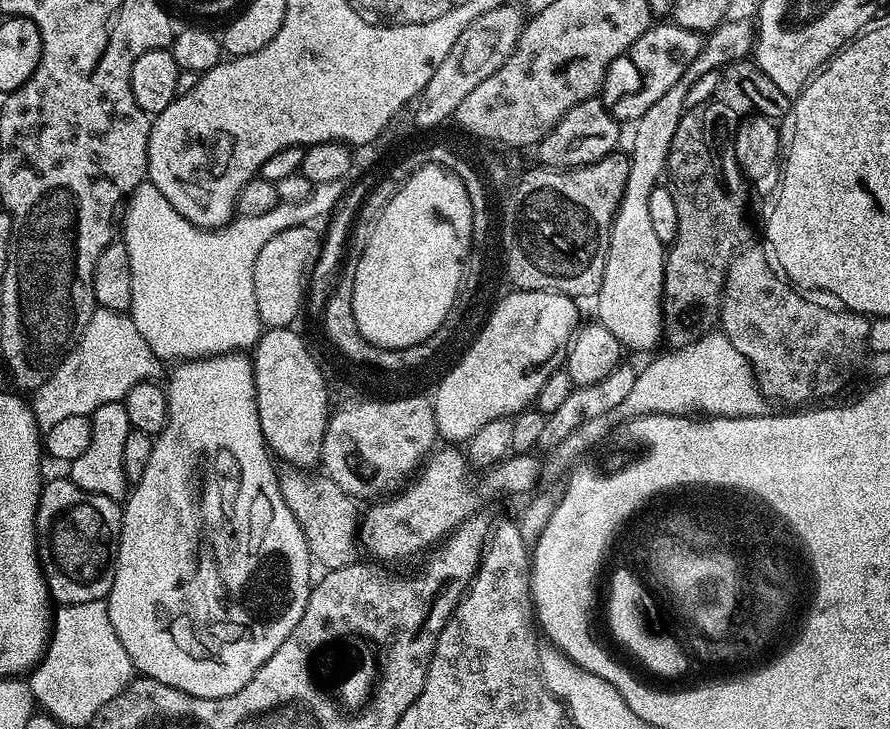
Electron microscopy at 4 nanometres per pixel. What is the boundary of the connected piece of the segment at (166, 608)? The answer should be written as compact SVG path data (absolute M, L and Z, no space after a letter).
M239 351L225 352L222 356L186 360L173 368L176 369L166 376L168 421L160 435L152 441L150 462L146 462L142 478L135 481L122 504L122 526L114 582L106 601L114 630L140 676L166 682L166 686L174 686L186 694L194 694L194 698L226 698L230 694L238 694L238 690L242 690L242 686L246 686L246 682L250 682L250 678L258 674L270 654L274 654L274 650L278 650L278 646L282 646L282 642L290 638L290 630L298 626L298 618L302 618L302 610L306 610L308 595L312 592L314 561L294 514L290 514L290 506L286 506L286 498L282 498L282 490L276 477L278 470L276 466L272 466L273 457L258 422L251 359Z

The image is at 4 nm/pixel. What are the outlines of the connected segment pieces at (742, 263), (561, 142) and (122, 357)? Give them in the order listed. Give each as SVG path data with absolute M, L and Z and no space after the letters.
M748 248L745 250L737 251L736 255L732 259L732 265L728 267L728 273L726 274L726 282L724 283L724 298L720 302L720 323L719 327L726 334L726 338L730 338L730 342L734 342L734 347L741 352L746 358L746 362L750 362L752 371L756 374L756 381L760 387L760 393L768 397L769 401L775 402L776 400L780 404L788 404L791 400L812 400L808 402L824 402L827 396L832 396L835 392L840 392L844 388L844 383L855 374L860 368L860 363L864 360L864 355L868 352L868 335L871 334L872 328L870 325L869 317L859 313L850 312L847 310L841 310L839 307L827 308L824 304L819 304L816 300L807 300L803 296L803 291L792 290L796 292L752 292L752 288L748 284L772 284L778 277L778 272L775 267L770 263L769 257L759 252L756 248Z
M593 98L586 102L578 102L535 145L534 152L540 155L539 163L546 168L577 168L583 164L593 164L602 158L606 158L610 153L617 151L620 140L621 121L612 117L609 105L603 104L600 98Z
M97 307L76 343L35 389L30 403L36 425L45 433L60 419L89 417L106 402L123 401L126 393L138 382L159 379L164 372L162 367L163 363L153 354L131 315Z

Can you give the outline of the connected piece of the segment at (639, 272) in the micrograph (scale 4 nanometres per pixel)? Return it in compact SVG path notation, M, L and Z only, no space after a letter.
M725 19L724 23L719 24L717 28L713 28L711 32L707 33L698 58L694 58L694 62L690 62L686 74L682 74L682 78L678 78L678 82L674 82L674 86L670 86L670 90L666 90L666 94L662 94L662 98L658 98L658 102L654 102L654 106L650 106L650 110L646 110L646 114L642 114L642 118L634 121L636 133L632 136L630 174L626 178L620 205L616 208L616 217L612 220L606 270L602 274L602 286L594 297L596 312L600 315L597 316L599 323L604 324L606 330L610 330L610 334L614 334L614 338L618 338L625 349L637 348L640 352L649 351L648 353L651 353L653 351L651 348L656 343L661 343L664 335L664 315L662 314L660 299L664 293L664 253L666 245L658 238L658 234L654 234L654 230L650 226L650 194L661 183L668 167L670 142L674 142L674 134L678 131L678 122L682 122L687 109L686 92L690 90L694 82L698 81L698 78L702 77L702 74L707 74L716 69L723 69L729 64L747 61L753 55L753 21L751 19L732 19Z

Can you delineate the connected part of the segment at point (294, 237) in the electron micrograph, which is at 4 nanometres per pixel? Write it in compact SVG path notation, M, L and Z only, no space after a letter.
M303 224L297 228L287 228L266 246L262 246L262 251L258 253L258 262L254 262L254 302L258 302L258 318L265 329L286 328L295 325L295 320L300 316L300 308L306 304L306 281L310 275L310 265L315 261L318 255L318 249L322 243L321 237L316 236L315 227Z

